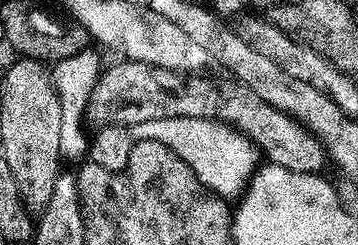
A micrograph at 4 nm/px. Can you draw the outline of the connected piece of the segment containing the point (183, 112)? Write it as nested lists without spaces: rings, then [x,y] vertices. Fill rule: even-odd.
[[[117,61],[117,66],[101,69],[100,77],[90,92],[86,118],[101,126],[127,126],[137,128],[145,122],[151,124],[163,118],[190,116],[214,118],[226,122],[245,134],[260,151],[268,156],[273,166],[281,166],[295,174],[315,174],[323,171],[326,150],[303,122],[295,122],[289,114],[266,104],[241,82],[215,82],[212,78],[199,78],[196,72],[167,70],[141,62]]]

